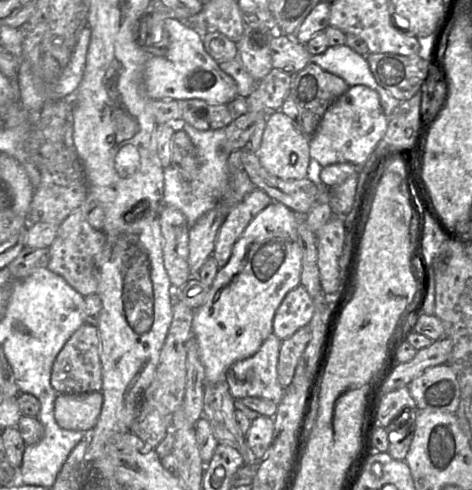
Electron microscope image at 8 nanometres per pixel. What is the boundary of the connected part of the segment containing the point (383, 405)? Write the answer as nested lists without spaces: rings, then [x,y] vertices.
[[[407,386],[389,392],[384,395],[378,408],[378,425],[387,428],[388,431],[399,425],[396,418],[402,415],[405,410],[417,409],[416,401],[411,396]]]

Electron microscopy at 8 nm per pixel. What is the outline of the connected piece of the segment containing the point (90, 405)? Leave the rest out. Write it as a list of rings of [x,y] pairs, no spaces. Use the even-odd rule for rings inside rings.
[[[101,392],[61,393],[54,402],[54,417],[65,430],[90,432],[103,403]]]

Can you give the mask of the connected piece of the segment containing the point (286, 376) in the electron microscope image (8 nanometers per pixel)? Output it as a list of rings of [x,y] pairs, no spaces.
[[[306,325],[282,341],[277,364],[278,381],[286,389],[293,380],[298,362],[312,337],[310,325]]]

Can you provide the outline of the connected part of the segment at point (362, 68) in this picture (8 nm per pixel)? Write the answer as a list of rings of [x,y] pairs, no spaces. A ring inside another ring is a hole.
[[[345,44],[329,47],[322,54],[313,55],[310,63],[342,78],[350,87],[364,85],[375,90],[379,94],[380,103],[387,119],[402,103],[376,82],[366,56],[356,53]]]

